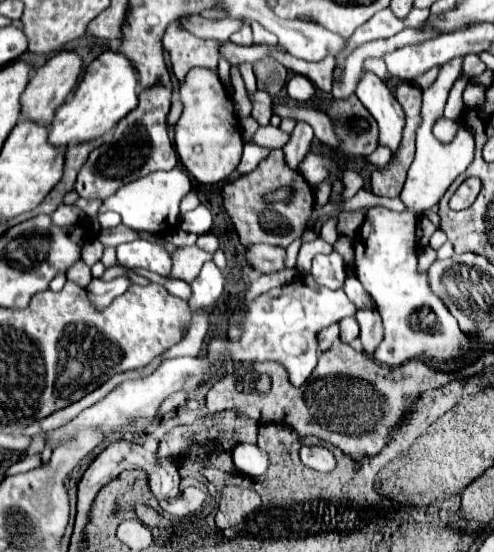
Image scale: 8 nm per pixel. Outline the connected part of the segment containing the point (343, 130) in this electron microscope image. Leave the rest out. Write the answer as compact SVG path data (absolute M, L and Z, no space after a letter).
M357 96L347 100L331 100L319 104L319 110L329 114L335 124L335 132L341 140L341 150L345 154L369 156L377 148L379 128L375 118L363 108Z

